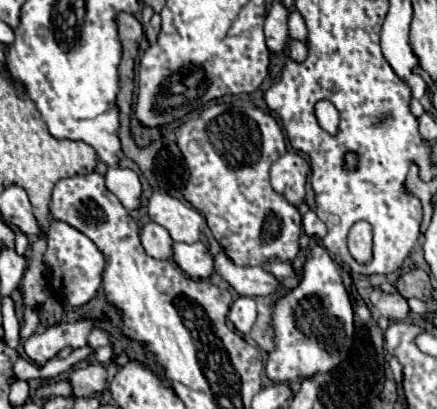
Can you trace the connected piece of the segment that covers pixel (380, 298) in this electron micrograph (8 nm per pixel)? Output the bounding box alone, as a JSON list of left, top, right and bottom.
[369,289,409,321]

